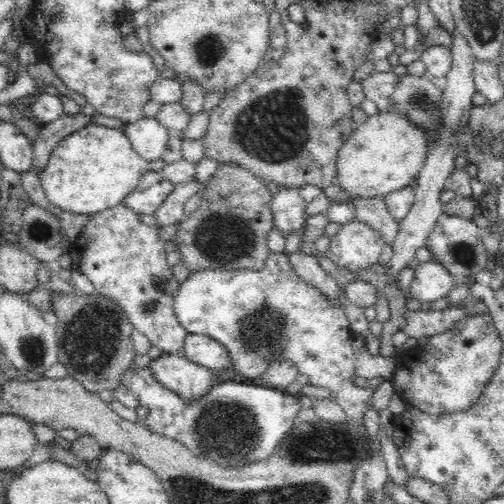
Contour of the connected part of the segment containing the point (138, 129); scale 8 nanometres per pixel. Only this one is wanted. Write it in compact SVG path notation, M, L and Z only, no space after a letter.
M144 117L127 123L122 129L134 150L148 162L160 160L166 150L170 130L156 117Z

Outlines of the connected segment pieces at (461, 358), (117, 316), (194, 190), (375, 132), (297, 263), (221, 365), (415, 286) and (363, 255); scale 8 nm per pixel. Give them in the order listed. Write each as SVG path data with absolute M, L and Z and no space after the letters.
M488 314L468 315L454 324L448 332L432 336L426 346L416 346L412 354L402 353L397 359L398 366L390 380L394 385L395 393L412 408L417 408L432 416L438 416L444 412L462 412L476 404L486 384L489 384L494 377L502 357L502 350L503 343L492 318Z
M51 291L51 294L51 311L58 317L55 330L59 362L65 367L66 375L92 393L120 387L121 377L133 368L136 356L132 343L134 327L126 313L116 302L99 295L64 294L62 291Z
M194 177L183 183L177 183L172 188L172 192L164 199L164 202L154 210L154 216L161 226L170 226L177 224L183 219L186 214L184 213L184 203L194 194L202 194L205 185L198 183Z
M380 112L371 115L362 124L355 125L348 140L340 147L334 183L350 198L385 197L417 178L429 152L427 140L428 133L401 114Z
M300 251L292 252L287 256L290 266L295 269L295 273L305 280L312 287L322 291L324 295L337 306L341 306L339 301L339 288L334 277L328 275L318 263L319 255L306 255Z
M187 334L182 355L210 371L224 370L232 366L230 353L226 348L202 334Z
M431 260L419 264L414 269L414 278L411 282L411 294L420 302L434 302L448 296L453 287L453 275L442 266Z
M354 219L339 226L337 234L330 238L328 250L321 255L349 270L366 270L378 263L384 245L377 230Z

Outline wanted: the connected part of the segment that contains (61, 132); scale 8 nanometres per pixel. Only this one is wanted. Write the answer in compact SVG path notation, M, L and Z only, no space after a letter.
M76 113L75 115L63 114L60 118L45 123L38 130L38 136L36 136L36 140L33 143L34 174L38 175L42 172L42 168L48 164L50 155L60 140L66 138L66 135L84 128L92 121L91 116Z

